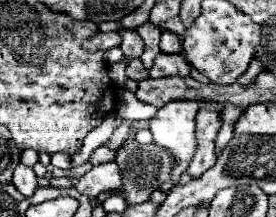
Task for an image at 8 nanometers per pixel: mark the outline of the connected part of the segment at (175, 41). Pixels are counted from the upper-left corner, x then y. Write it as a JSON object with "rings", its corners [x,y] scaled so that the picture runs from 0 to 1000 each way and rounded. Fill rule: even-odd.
{"rings":[[[591,143],[583,161],[583,235],[591,244],[656,244],[656,171],[620,143]]]}

